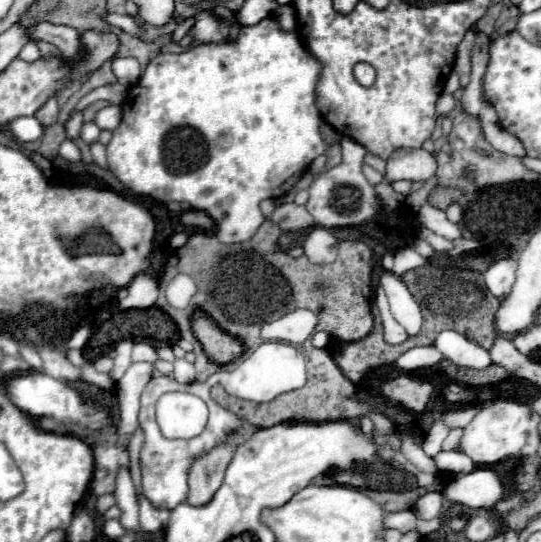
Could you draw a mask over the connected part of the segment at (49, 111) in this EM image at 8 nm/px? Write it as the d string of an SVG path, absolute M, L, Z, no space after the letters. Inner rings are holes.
M51 96L51 98L37 110L35 118L37 118L43 126L51 126L51 124L57 122L57 118L59 118L59 106L57 106L55 96Z

